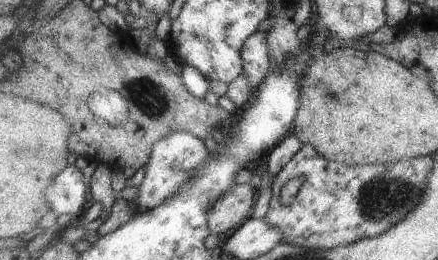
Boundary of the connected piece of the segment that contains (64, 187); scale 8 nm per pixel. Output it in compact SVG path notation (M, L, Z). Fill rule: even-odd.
M76 163L61 171L52 187L49 187L47 199L55 214L69 214L75 218L90 194L85 173Z

